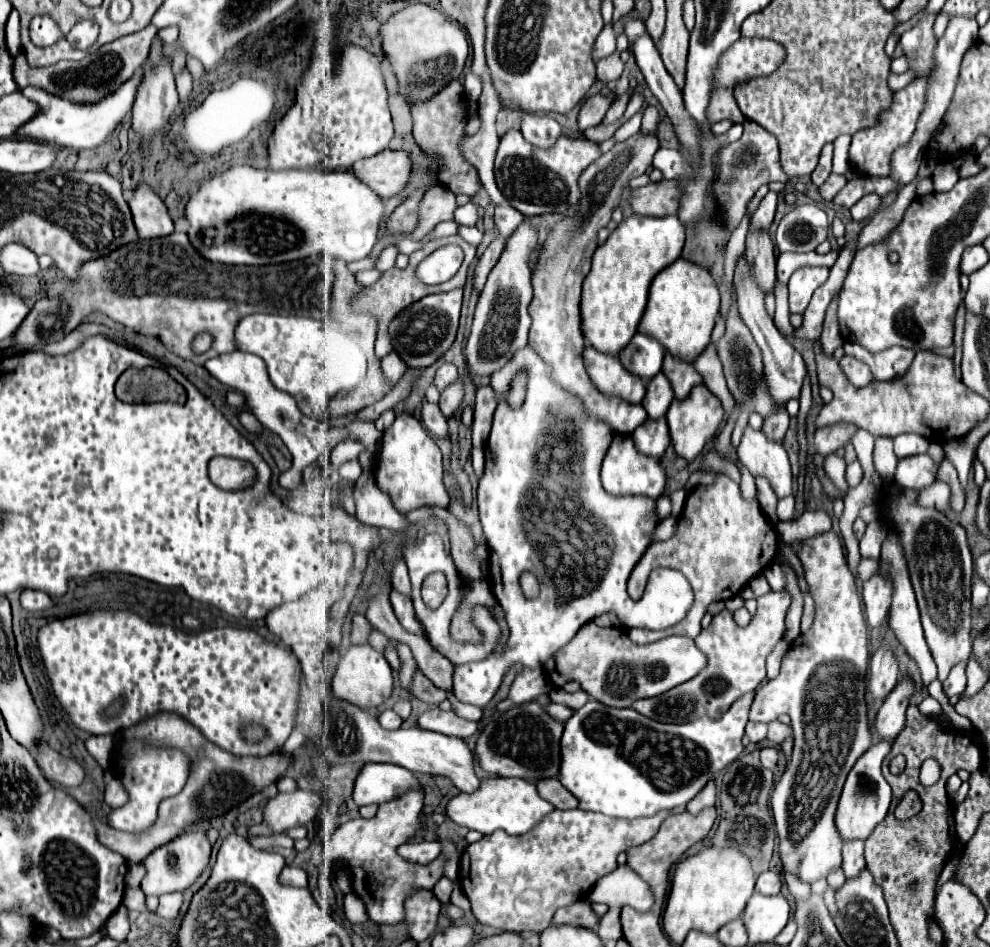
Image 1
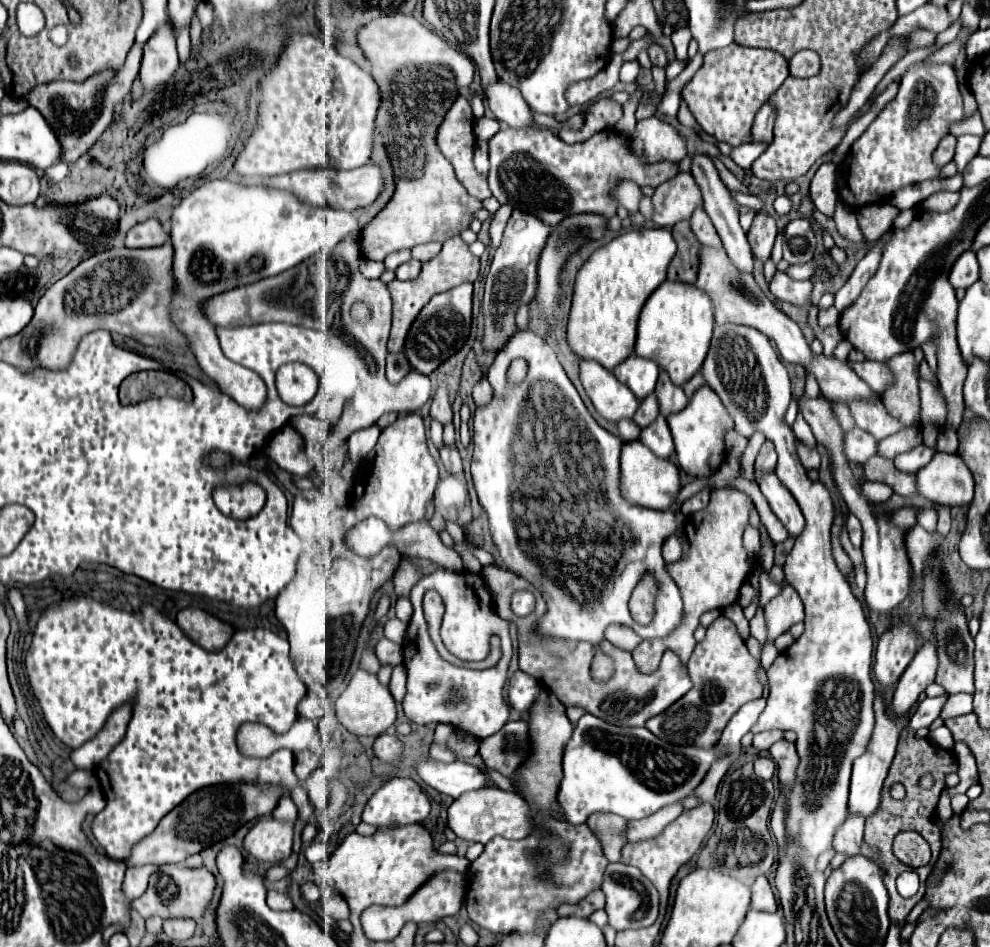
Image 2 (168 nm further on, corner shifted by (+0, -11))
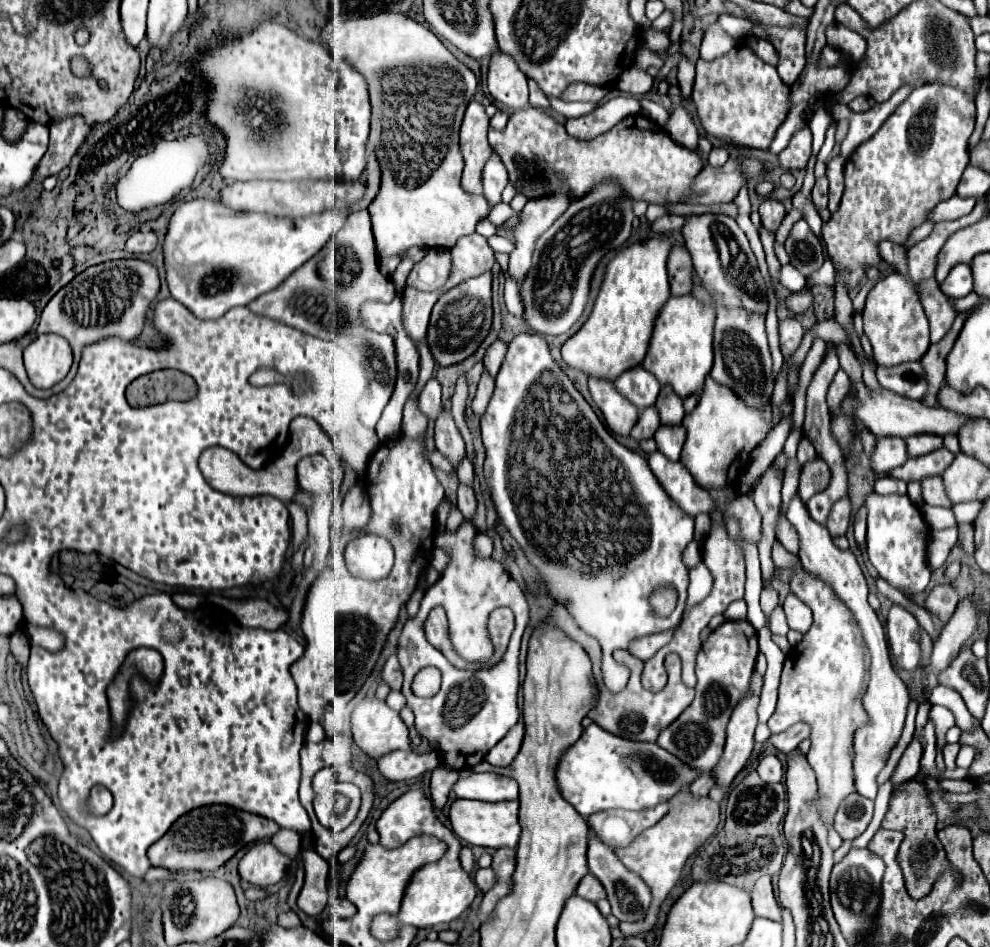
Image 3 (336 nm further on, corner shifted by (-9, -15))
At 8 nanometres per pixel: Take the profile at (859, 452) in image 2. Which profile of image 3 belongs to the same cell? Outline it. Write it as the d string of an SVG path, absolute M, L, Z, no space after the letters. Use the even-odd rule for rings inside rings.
M887 436L887 438L877 440L875 452L871 454L871 468L875 472L887 474L889 470L905 464L905 460L909 460L905 440L895 438L895 436Z

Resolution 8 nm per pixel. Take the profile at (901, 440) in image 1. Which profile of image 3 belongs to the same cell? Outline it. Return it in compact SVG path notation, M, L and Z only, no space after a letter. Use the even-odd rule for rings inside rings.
M947 448L935 450L931 454L919 456L919 458L909 458L903 466L893 468L893 472L889 472L889 476L911 482L911 480L923 480L929 476L941 476L941 472L953 462L955 455Z

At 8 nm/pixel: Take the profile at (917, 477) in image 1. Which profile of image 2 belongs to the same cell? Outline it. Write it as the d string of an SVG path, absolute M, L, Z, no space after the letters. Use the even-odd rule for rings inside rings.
M936 452L930 464L916 472L916 490L930 502L962 506L972 502L974 480L960 456Z

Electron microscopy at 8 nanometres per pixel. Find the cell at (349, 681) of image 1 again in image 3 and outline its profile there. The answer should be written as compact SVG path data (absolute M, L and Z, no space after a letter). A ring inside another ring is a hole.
M365 698L357 704L351 726L355 744L373 760L379 760L385 752L411 748L409 730L399 718L399 712L377 698Z

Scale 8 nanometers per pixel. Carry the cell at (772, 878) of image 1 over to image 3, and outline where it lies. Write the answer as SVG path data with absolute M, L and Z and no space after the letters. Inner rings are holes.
M761 876L751 892L751 902L753 902L753 910L755 916L763 916L769 920L777 920L781 922L781 910L779 904L773 896L773 888L771 888L771 878L769 876Z

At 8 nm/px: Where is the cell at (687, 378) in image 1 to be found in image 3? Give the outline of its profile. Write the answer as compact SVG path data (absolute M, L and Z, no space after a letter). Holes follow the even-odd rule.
M663 386L659 396L657 396L657 402L655 402L655 408L659 412L659 418L661 418L661 424L681 424L683 416L685 416L685 410L683 410L683 400L673 392L671 386Z

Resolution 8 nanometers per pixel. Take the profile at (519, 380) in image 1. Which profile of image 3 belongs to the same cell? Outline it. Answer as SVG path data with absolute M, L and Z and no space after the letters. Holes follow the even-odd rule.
M495 340L487 348L485 358L483 358L483 364L485 364L485 368L489 370L491 376L497 376L497 372L501 368L501 362L503 362L503 356L505 356L505 350L507 350L507 344L503 340Z

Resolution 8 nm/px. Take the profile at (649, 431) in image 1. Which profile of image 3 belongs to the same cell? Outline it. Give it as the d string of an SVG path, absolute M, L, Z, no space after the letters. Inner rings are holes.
M659 426L655 432L657 450L663 452L669 460L679 460L681 448L685 444L685 428L683 426Z

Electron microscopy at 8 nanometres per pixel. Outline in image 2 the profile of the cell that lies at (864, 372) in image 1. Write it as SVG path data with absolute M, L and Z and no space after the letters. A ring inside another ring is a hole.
M864 360L864 362L850 362L850 366L876 394L882 394L886 386L892 382L892 376L882 362Z

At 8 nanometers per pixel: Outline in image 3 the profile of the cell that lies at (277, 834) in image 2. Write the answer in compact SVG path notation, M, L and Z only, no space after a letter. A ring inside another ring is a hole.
M271 842L253 844L239 862L239 876L259 888L267 888L285 878L289 858L283 856Z

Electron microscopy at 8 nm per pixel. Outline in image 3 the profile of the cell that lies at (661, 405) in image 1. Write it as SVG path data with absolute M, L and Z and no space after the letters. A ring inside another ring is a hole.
M655 406L651 408L645 408L641 414L639 414L639 420L635 424L635 428L631 430L631 438L633 440L647 440L647 438L653 438L655 430L661 426L659 422L659 416L657 416L657 410Z

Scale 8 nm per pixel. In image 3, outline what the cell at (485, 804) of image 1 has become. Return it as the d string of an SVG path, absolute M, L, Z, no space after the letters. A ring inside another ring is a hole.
M457 798L449 808L449 822L457 838L471 846L485 848L515 848L519 842L521 828L517 824L519 802L477 802L477 800L461 800Z

